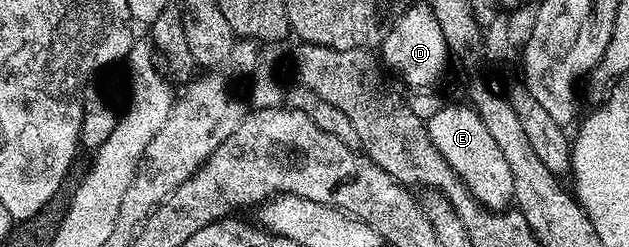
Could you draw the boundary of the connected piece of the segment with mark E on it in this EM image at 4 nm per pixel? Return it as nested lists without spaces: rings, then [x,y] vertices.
[[[444,103],[441,111],[433,115],[433,119],[426,121],[429,139],[433,139],[433,147],[441,151],[445,163],[453,167],[453,171],[465,183],[465,187],[486,207],[502,211],[515,200],[513,191],[513,174],[509,171],[509,163],[501,147],[489,135],[481,115],[472,109],[470,104],[451,105]]]

